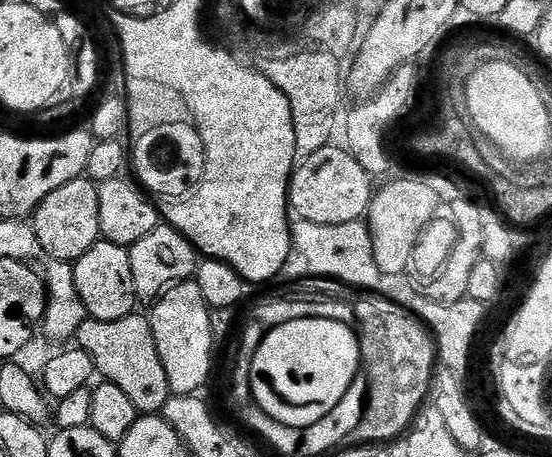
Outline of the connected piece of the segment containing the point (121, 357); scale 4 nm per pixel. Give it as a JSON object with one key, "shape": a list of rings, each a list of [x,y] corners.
{"shape":[[[138,315],[112,322],[88,318],[80,326],[76,344],[92,358],[95,373],[105,383],[119,388],[140,414],[158,414],[170,401],[170,383],[168,374],[164,374],[164,362],[160,362],[160,350],[156,350],[156,338],[152,338],[150,321]]]}

